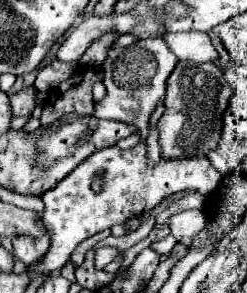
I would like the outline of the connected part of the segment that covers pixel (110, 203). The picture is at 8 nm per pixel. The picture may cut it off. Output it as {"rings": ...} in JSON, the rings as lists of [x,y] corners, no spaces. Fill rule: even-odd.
{"rings":[[[145,140],[131,150],[121,150],[117,146],[103,148],[95,152],[95,156],[89,156],[83,164],[79,164],[79,168],[75,168],[67,178],[63,178],[53,190],[43,194],[43,222],[51,230],[51,248],[45,258],[37,266],[33,266],[33,270],[53,272],[57,268],[63,268],[69,262],[71,252],[85,238],[115,224],[125,224],[131,218],[141,218],[143,214],[159,206],[167,196],[173,196],[177,192],[199,188],[203,196],[209,196],[219,188],[219,182],[221,174],[211,166],[207,156],[173,160],[161,158],[161,162],[151,162],[147,156]],[[97,168],[105,168],[105,184],[101,194],[95,194],[91,190]]]}

